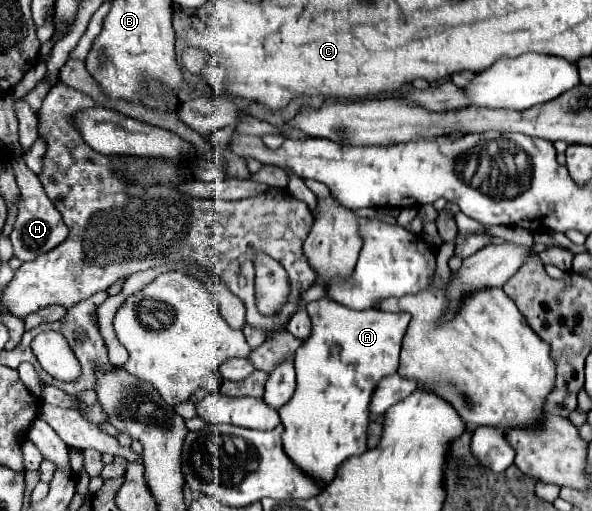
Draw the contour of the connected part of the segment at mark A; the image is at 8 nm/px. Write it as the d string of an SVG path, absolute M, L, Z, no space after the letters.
M328 296L310 301L306 311L312 323L312 335L296 351L296 395L278 411L284 425L282 447L300 471L328 485L344 459L366 451L370 397L378 381L398 369L410 313L380 309L354 311Z

